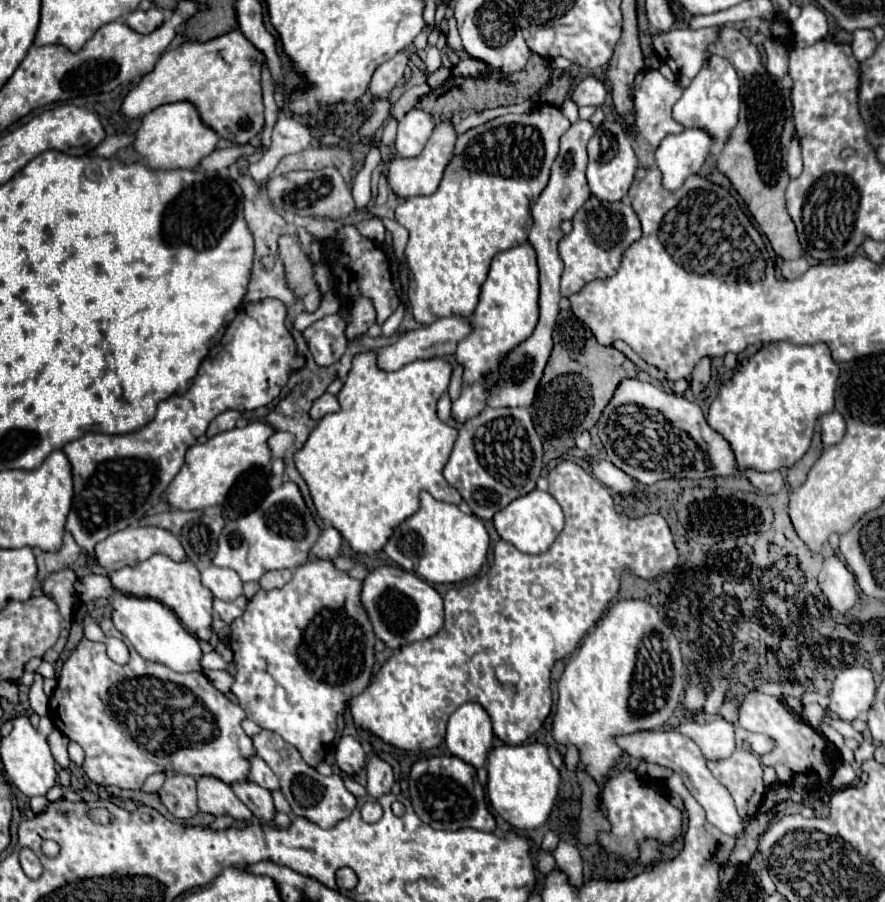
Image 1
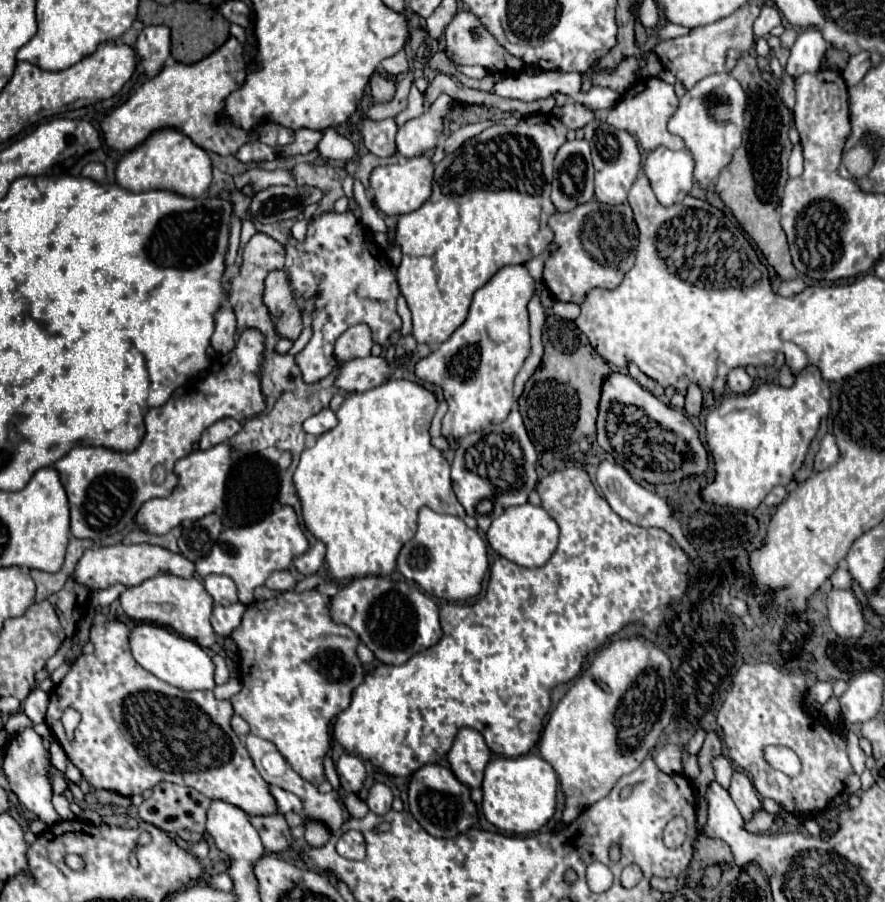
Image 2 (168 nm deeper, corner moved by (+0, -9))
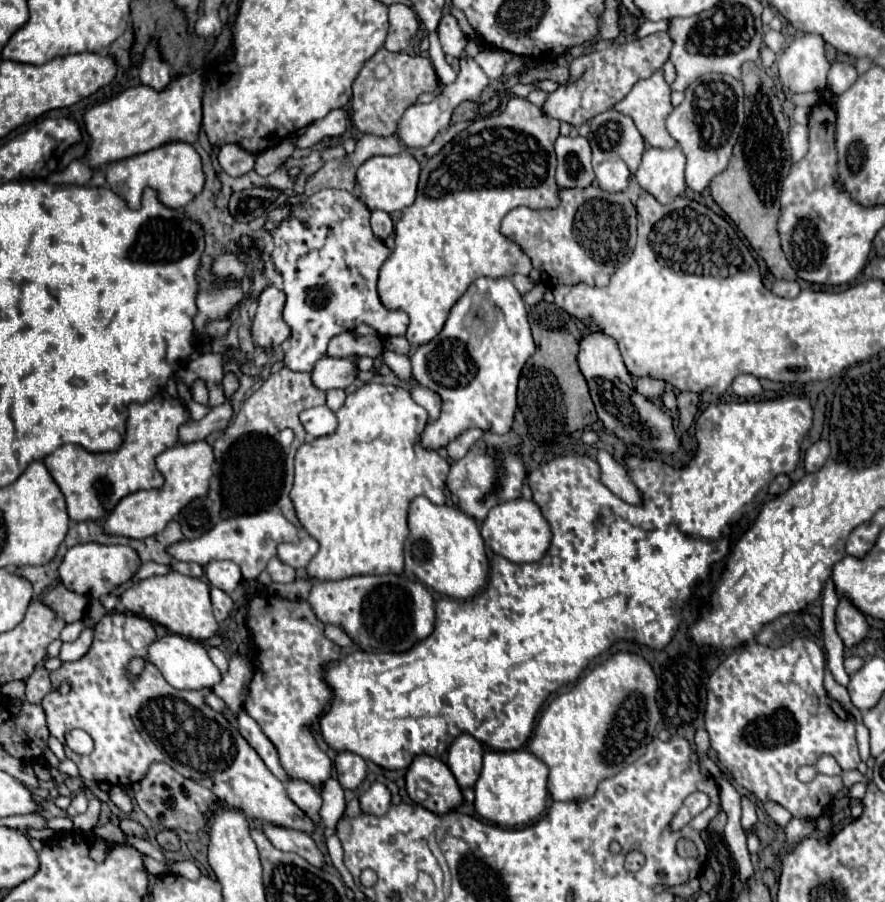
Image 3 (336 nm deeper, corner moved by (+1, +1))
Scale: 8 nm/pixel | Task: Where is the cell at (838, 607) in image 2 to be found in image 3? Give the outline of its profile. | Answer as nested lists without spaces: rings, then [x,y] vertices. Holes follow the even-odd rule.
[[[839,596],[839,606],[837,606],[837,634],[843,640],[843,644],[847,648],[857,646],[859,642],[863,642],[863,638],[869,632],[869,626],[865,622],[865,616],[849,602],[849,598]]]

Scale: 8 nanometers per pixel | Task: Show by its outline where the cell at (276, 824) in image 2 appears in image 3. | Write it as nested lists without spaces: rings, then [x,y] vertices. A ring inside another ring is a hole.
[[[265,824],[263,832],[271,840],[271,844],[275,844],[279,850],[295,852],[301,858],[305,858],[309,864],[313,864],[317,868],[325,868],[325,858],[309,834],[281,828],[281,826],[273,826],[273,824]]]

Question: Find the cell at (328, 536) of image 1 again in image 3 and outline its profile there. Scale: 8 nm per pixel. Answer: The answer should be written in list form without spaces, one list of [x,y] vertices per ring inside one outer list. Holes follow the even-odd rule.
[[[301,536],[301,540],[297,540],[297,542],[279,544],[277,558],[291,568],[305,568],[309,564],[309,560],[317,554],[317,550],[319,550],[319,544],[315,538]]]

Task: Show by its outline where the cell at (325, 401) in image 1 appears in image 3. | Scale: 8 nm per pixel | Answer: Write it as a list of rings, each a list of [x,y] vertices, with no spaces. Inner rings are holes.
[[[319,406],[319,408],[309,408],[303,410],[299,414],[301,424],[305,426],[305,432],[313,438],[321,438],[321,436],[329,436],[335,432],[337,428],[337,418],[335,414],[327,408],[327,406]]]

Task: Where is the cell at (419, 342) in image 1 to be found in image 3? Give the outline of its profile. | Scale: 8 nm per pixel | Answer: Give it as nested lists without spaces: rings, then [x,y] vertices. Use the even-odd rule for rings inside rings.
[[[321,358],[315,362],[315,368],[311,372],[311,382],[319,390],[333,390],[333,388],[347,388],[355,378],[359,370],[351,358]]]

